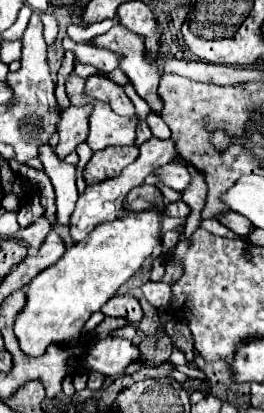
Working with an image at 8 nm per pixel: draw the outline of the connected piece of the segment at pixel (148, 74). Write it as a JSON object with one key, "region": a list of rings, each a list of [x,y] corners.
{"region":[[[116,24],[110,28],[110,32],[94,38],[94,42],[98,48],[120,52],[124,56],[124,60],[120,62],[120,68],[126,72],[134,90],[150,106],[150,110],[160,114],[164,106],[162,98],[158,96],[160,70],[156,64],[146,60],[144,36],[130,32],[122,24]]]}

